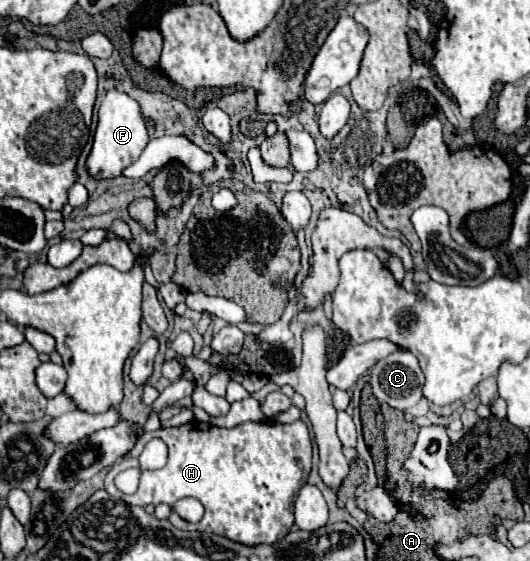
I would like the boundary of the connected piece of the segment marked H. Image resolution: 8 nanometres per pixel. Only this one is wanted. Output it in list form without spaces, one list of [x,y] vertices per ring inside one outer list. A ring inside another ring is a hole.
[[[295,421],[291,425],[275,425],[275,423],[241,423],[233,429],[221,429],[209,423],[187,423],[181,427],[161,427],[157,431],[145,433],[133,447],[133,451],[119,459],[105,477],[105,491],[117,499],[123,499],[127,505],[173,505],[181,497],[195,497],[203,503],[205,515],[199,523],[187,523],[177,513],[171,513],[169,521],[183,531],[203,531],[203,533],[215,533],[223,535],[227,539],[233,539],[243,545],[261,545],[261,543],[277,543],[283,539],[283,535],[289,533],[293,525],[293,505],[295,495],[299,489],[307,483],[307,475],[311,471],[311,437],[307,431],[307,425],[303,421]],[[153,437],[159,437],[169,447],[169,459],[163,469],[155,471],[143,471],[139,477],[139,489],[133,495],[123,495],[115,487],[115,477],[119,471],[125,471],[127,467],[135,467],[137,457],[143,451],[143,445],[151,441]]]

